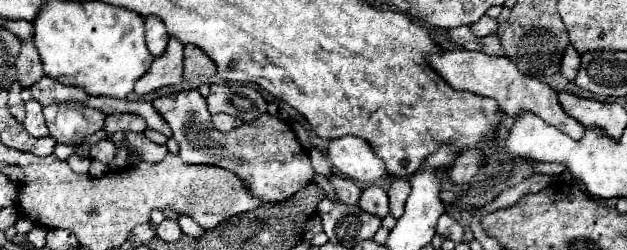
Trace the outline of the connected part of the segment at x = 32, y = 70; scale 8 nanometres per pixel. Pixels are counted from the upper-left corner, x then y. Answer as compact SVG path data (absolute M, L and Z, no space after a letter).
M24 41L20 55L16 57L16 69L18 69L18 81L22 87L32 87L40 77L44 77L40 55L32 41Z

